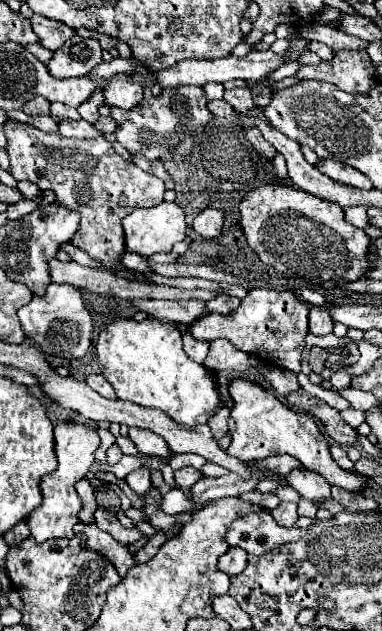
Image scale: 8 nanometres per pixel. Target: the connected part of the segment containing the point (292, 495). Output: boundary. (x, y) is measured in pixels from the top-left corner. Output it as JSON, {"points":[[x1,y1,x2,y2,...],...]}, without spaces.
{"points":[[286,486,286,490,284,490,284,488,275,489,272,494,277,496,281,501,291,501,294,502,294,504,300,502,300,496,298,496,296,490,290,488,290,486]]}

